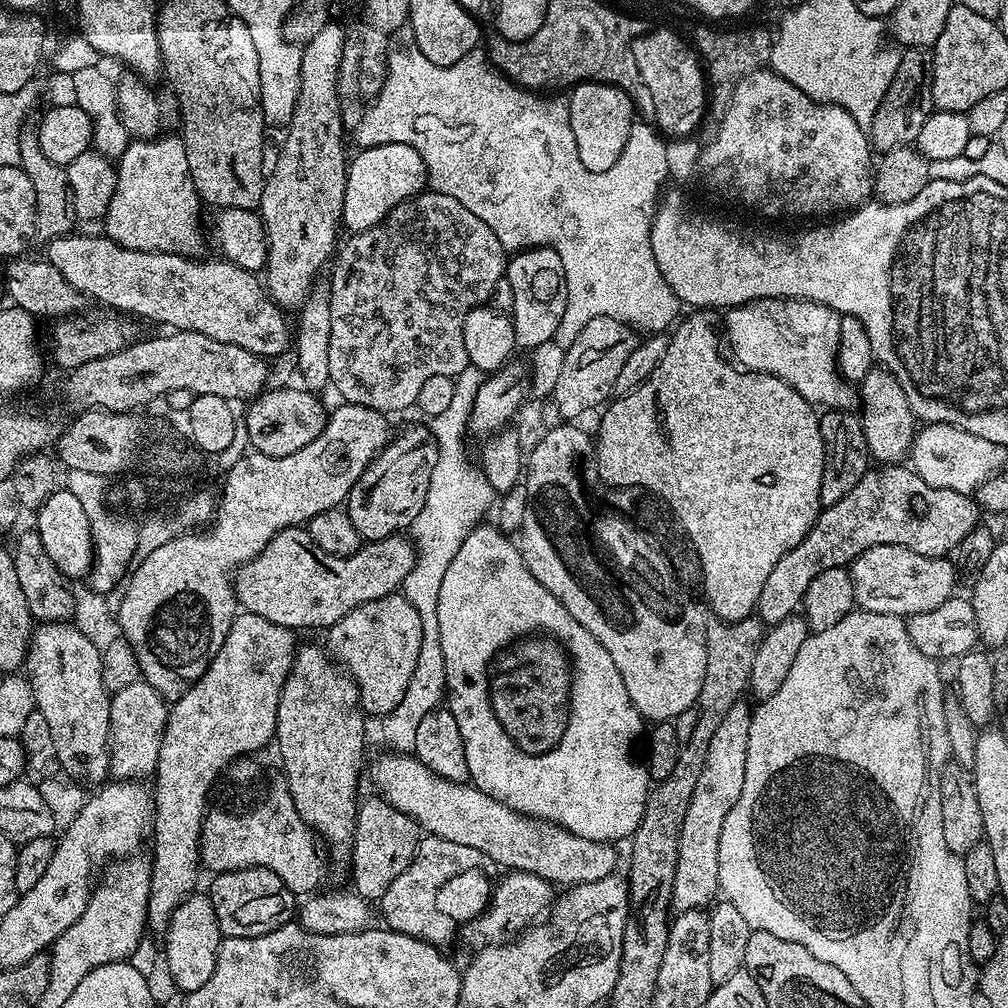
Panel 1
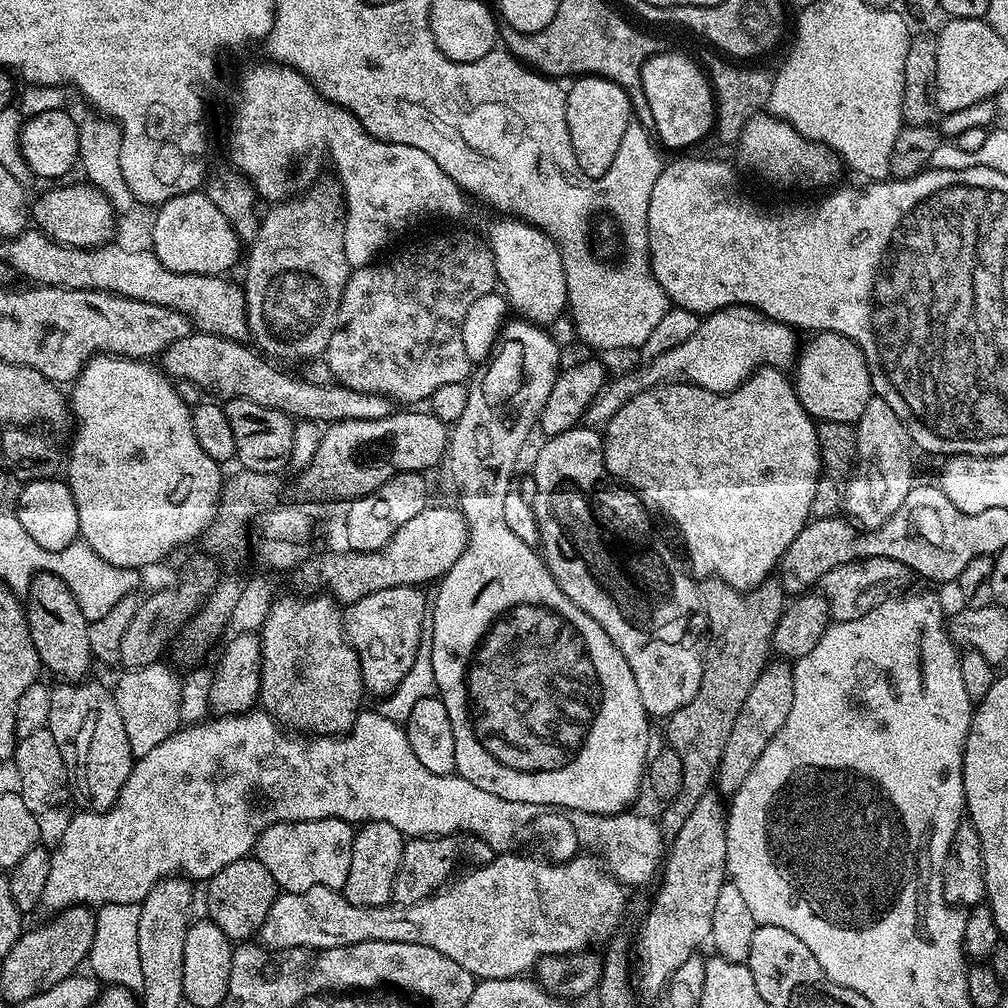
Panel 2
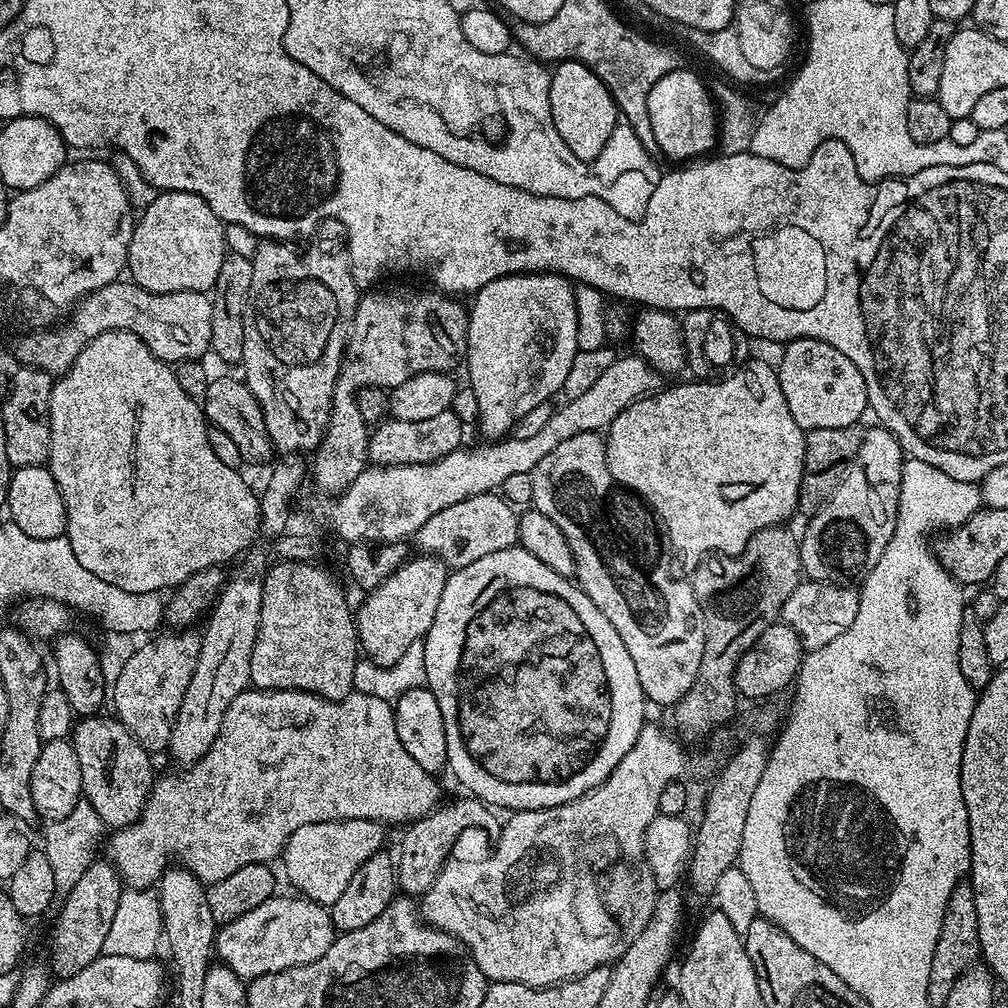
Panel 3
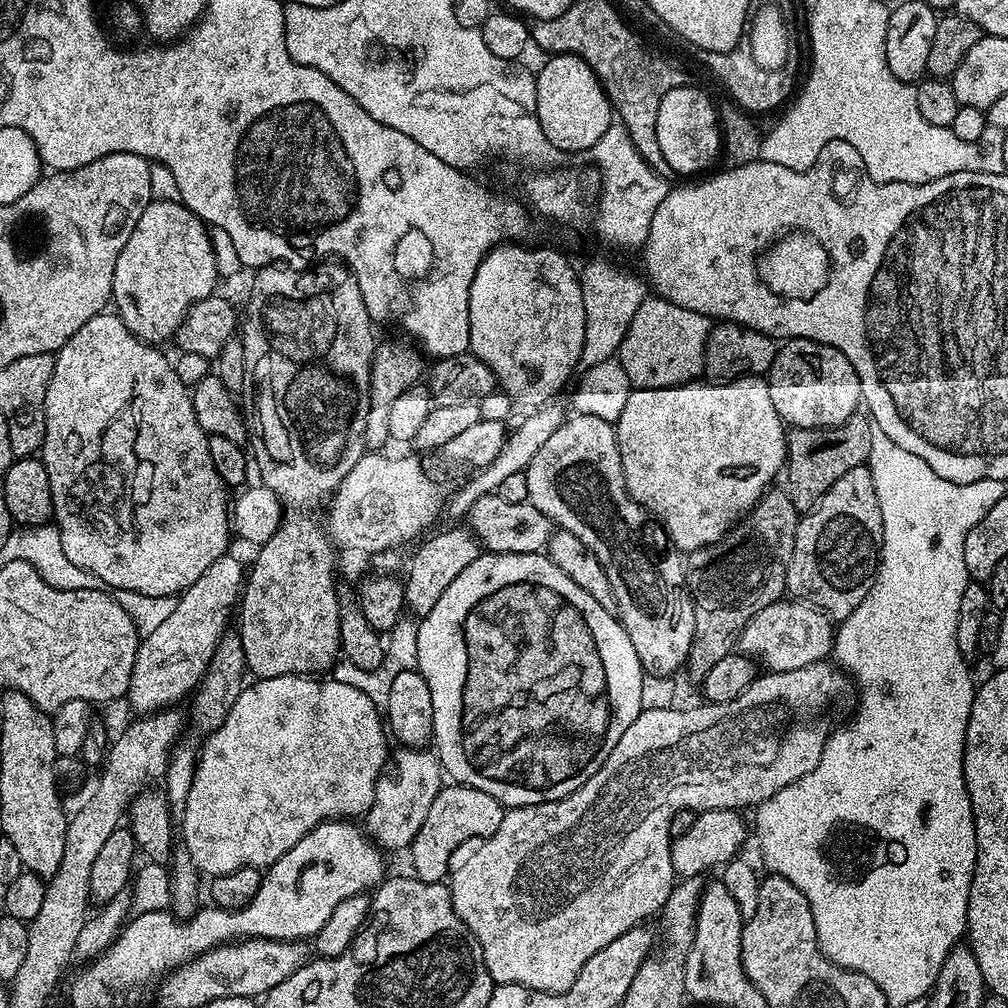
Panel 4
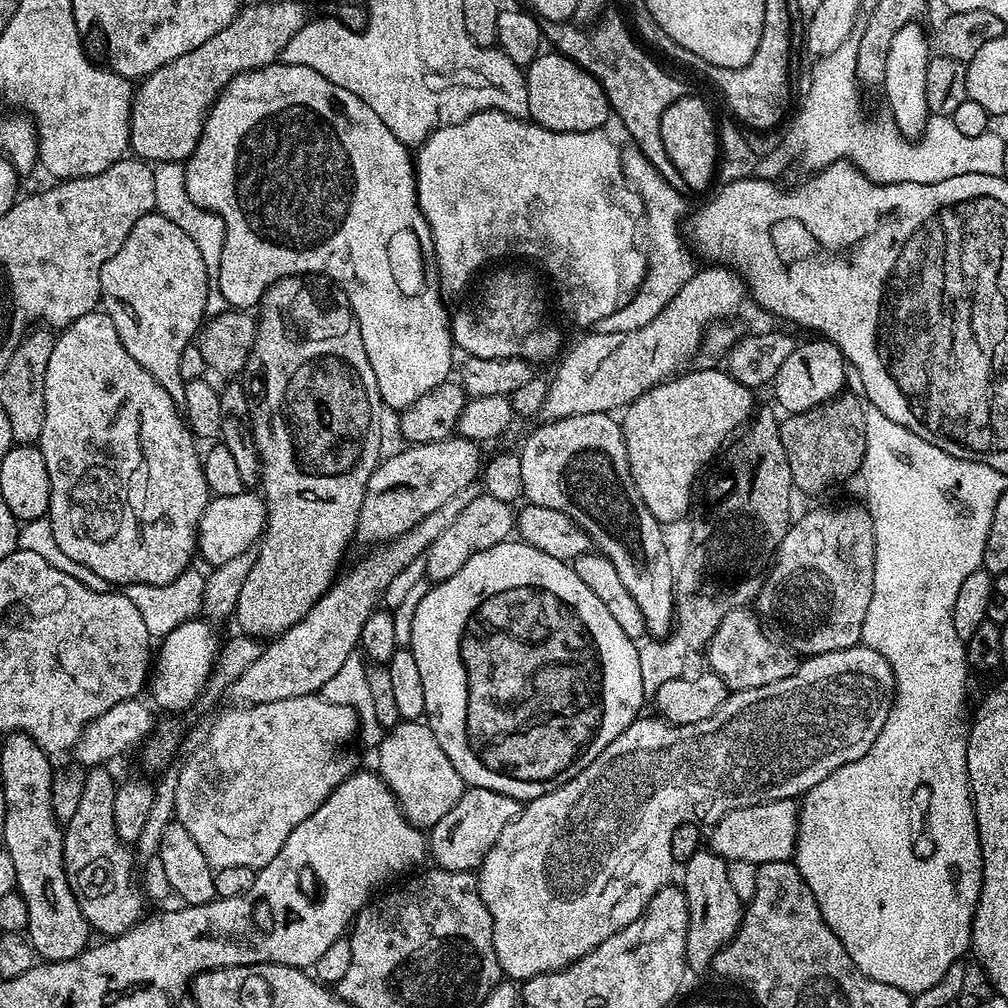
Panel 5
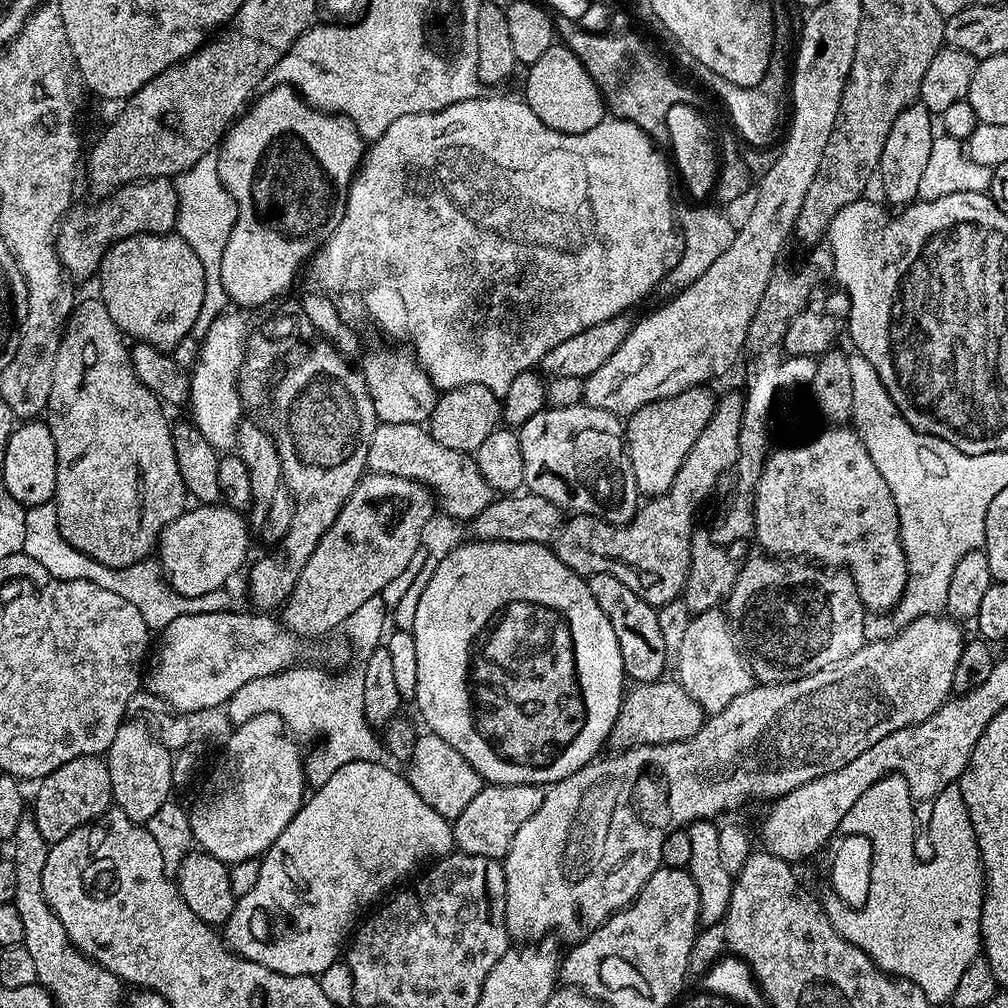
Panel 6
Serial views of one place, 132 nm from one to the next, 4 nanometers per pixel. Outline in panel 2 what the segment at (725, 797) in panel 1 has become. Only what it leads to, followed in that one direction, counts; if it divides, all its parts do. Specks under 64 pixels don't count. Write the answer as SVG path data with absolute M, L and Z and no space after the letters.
M709 790L698 798L694 810L690 810L690 818L682 822L682 830L671 837L670 847L666 852L666 859L662 864L662 875L659 877L660 889L644 916L644 925L640 928L636 940L634 936L634 976L638 981L638 988L651 998L659 997L664 991L669 977L674 970L686 960L697 953L700 943L707 941L712 935L712 922L714 920L714 906L718 903L718 890L726 883L728 867L726 866L726 804L721 793Z

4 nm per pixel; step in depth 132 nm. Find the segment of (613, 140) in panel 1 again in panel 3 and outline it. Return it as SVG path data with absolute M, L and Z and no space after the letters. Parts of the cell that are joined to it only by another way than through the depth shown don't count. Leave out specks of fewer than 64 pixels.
M561 60L551 69L551 74L550 114L554 118L554 130L558 130L562 142L570 146L570 154L585 162L597 160L618 123L616 103L610 90L594 70L577 60Z

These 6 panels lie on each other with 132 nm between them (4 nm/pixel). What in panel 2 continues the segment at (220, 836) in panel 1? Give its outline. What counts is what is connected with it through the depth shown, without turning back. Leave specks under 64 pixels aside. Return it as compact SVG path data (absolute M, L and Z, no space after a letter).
M339 818L282 822L270 826L258 838L254 859L270 870L277 889L284 892L301 892L314 886L343 889L346 874L350 874L353 825Z

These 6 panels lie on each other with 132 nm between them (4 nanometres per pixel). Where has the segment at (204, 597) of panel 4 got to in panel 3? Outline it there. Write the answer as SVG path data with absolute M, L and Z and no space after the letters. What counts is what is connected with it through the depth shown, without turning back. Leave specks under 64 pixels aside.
M172 630L167 633L169 636L160 636L149 644L141 643L114 683L110 694L110 704L116 707L114 715L149 754L163 753L170 742L178 706L182 706L182 694L190 686L194 666L198 666L200 636L194 633Z

